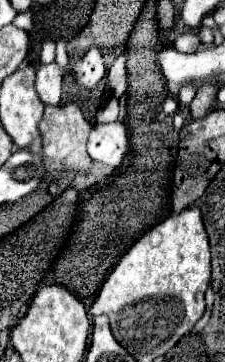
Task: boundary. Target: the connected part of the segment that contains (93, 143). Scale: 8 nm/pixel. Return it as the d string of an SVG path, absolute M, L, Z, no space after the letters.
M121 122L95 124L89 136L89 156L117 168L127 152L127 128Z

